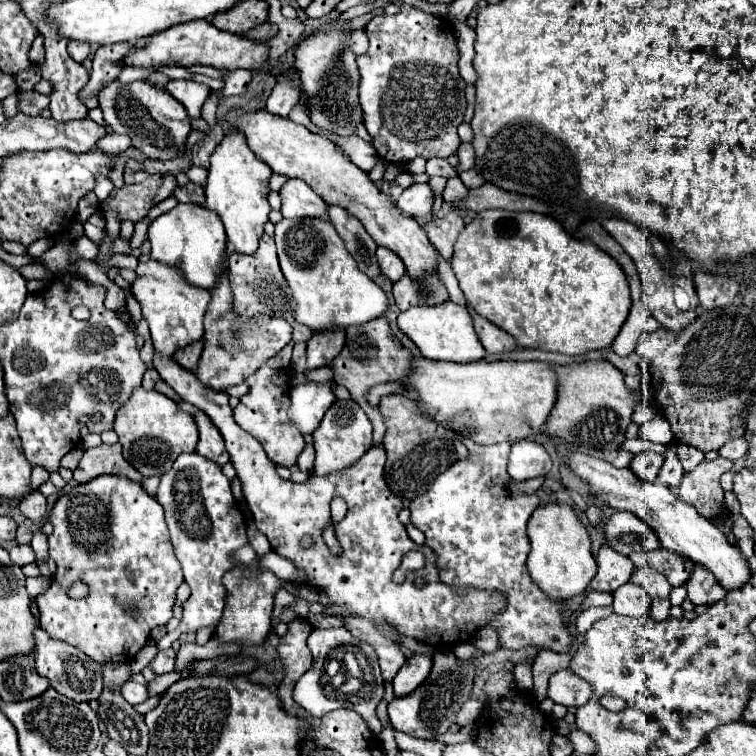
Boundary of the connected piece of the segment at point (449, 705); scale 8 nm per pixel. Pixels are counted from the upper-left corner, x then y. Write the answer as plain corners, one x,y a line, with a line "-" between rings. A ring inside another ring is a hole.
436,651
432,661
434,661
434,667
426,683
422,683
422,687
418,687
412,695
396,697
388,705
392,727
396,731
408,733
418,739
430,739
434,735
446,733
446,729
454,723
454,717
460,705
470,697
470,689
474,681
474,665
458,661
452,651

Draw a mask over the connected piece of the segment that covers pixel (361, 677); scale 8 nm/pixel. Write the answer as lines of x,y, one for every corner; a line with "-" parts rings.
314,629
308,637
308,647
312,651
314,663
300,677
294,687
294,701
302,705
310,715
322,717
334,709
352,709
362,715
366,725
374,735
382,731
376,717
376,705
384,695
384,681
380,675
378,659
374,649
356,639
348,629

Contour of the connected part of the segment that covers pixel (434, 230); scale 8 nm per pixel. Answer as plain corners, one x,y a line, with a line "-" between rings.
452,213
452,217
440,217
432,219
430,223
424,225
430,243
438,249
438,253
450,261
452,257
452,247
456,243
458,233
464,229
464,219
460,213

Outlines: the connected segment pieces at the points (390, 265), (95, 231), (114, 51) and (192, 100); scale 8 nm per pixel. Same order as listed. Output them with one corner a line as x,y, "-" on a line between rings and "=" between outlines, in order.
378,247
376,257
378,257
380,271
382,271
392,283
396,283
398,279
402,279
402,275
406,275
406,267
404,267
402,259
398,259
398,255
394,255
390,249
=
87,221
84,223
84,235
96,245
100,245
105,236
105,231
=
114,43
100,47
92,57
92,73
86,87
82,87
80,91
80,99
98,97
102,87
120,75
122,67
118,67
118,63
128,51
130,51
130,43
=
176,79
176,81
170,81
166,85
166,91
174,99
178,99
194,119
200,117
200,109
202,107
198,107
198,103
204,103
206,97
210,95
210,87
208,85
196,83
192,79

